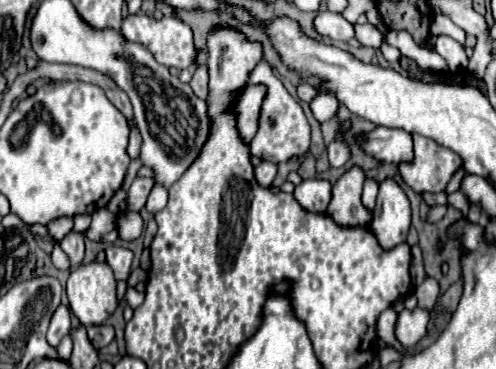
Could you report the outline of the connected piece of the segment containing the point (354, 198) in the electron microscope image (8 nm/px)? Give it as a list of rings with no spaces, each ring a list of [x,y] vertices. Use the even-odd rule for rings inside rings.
[[[352,167],[332,187],[332,201],[330,201],[326,213],[338,225],[342,225],[342,227],[366,227],[370,223],[372,215],[360,201],[364,179],[366,179],[366,175],[358,167]]]

